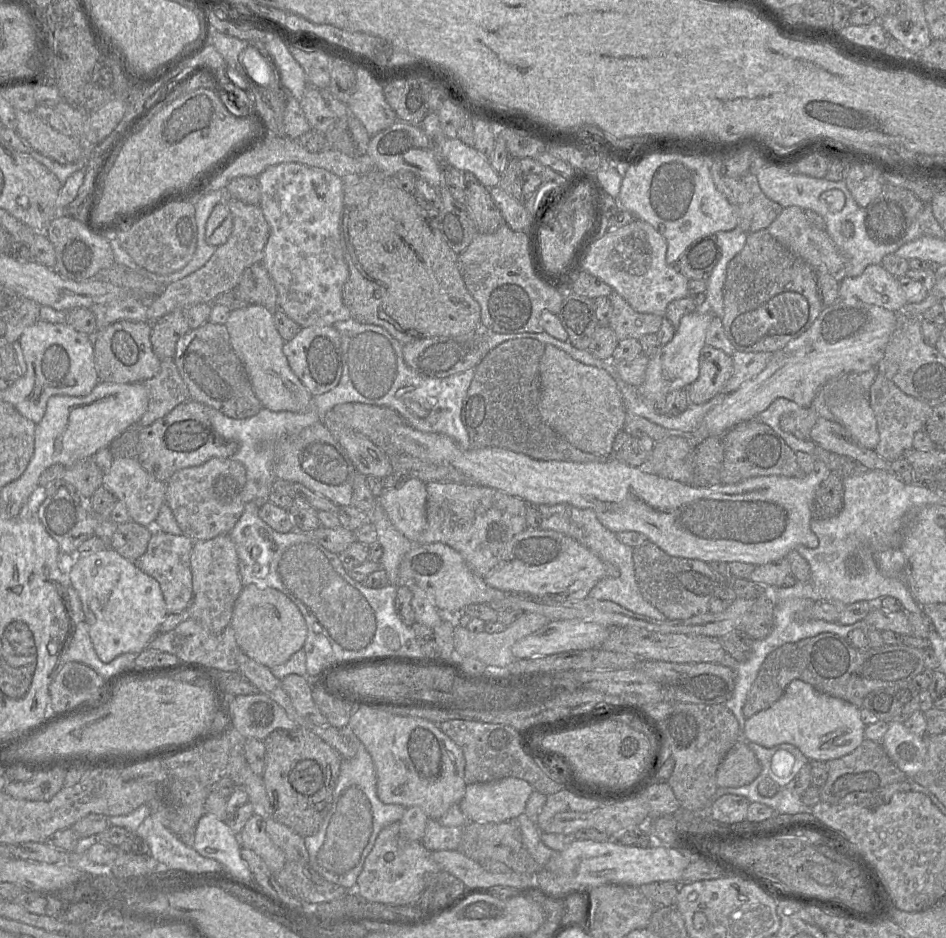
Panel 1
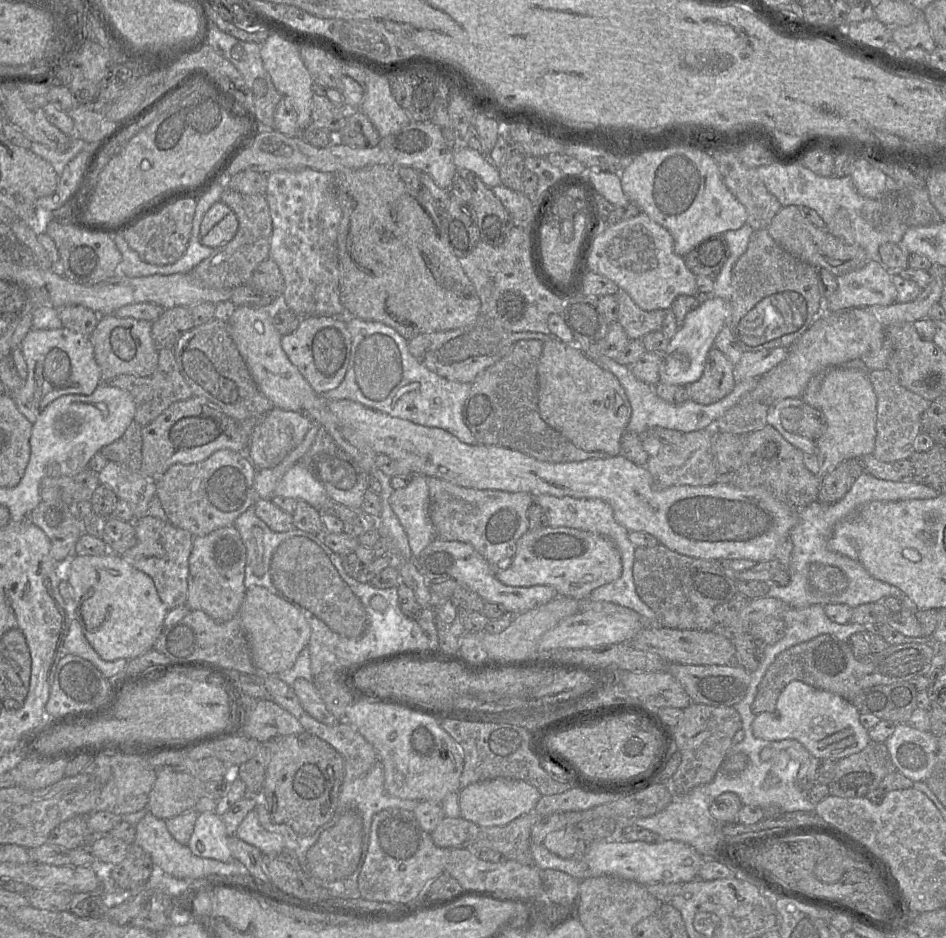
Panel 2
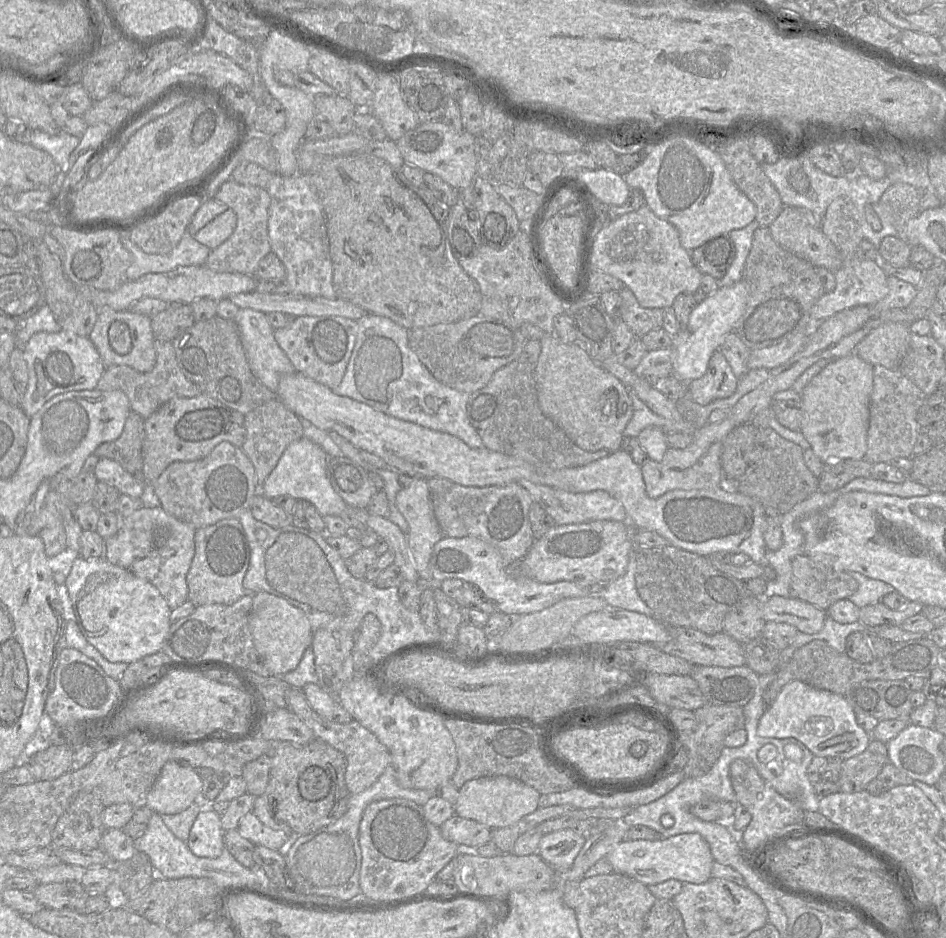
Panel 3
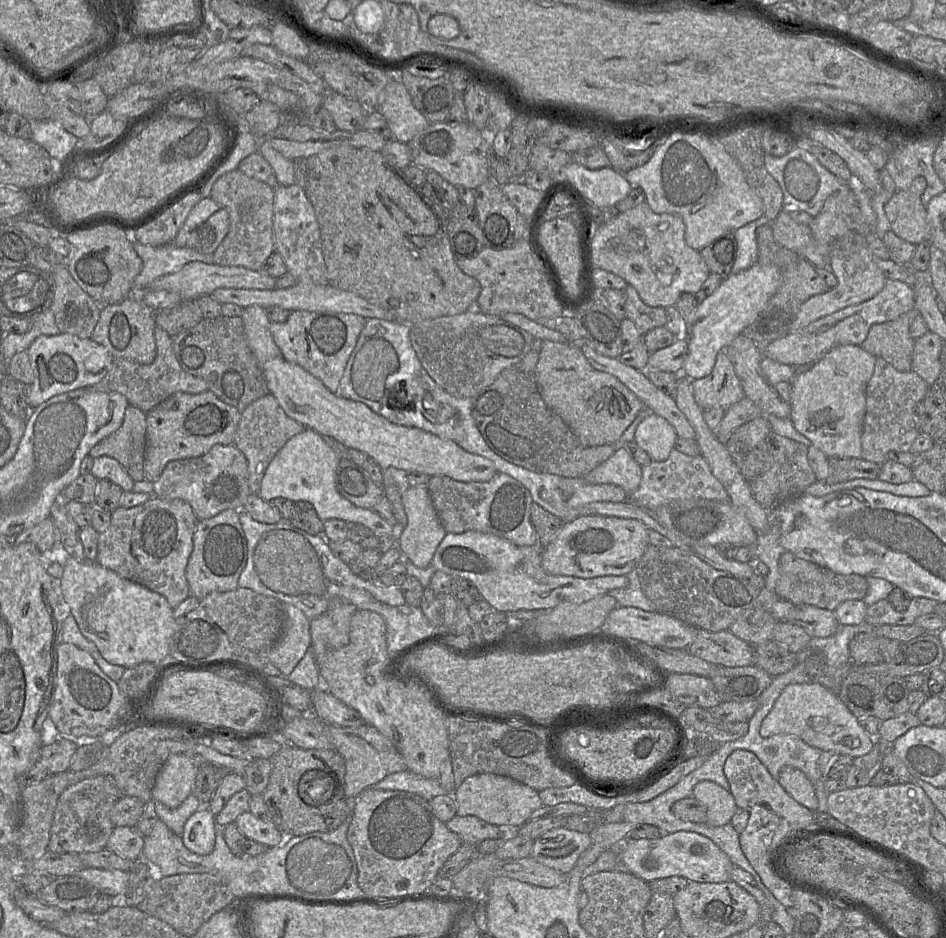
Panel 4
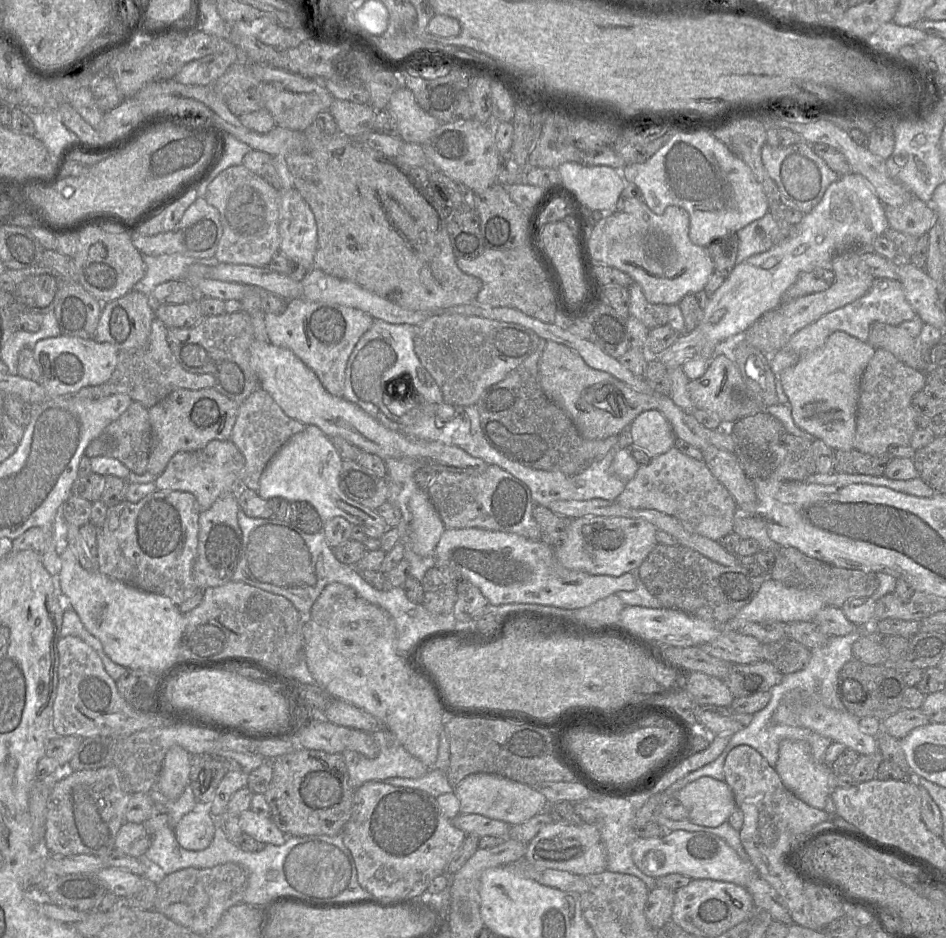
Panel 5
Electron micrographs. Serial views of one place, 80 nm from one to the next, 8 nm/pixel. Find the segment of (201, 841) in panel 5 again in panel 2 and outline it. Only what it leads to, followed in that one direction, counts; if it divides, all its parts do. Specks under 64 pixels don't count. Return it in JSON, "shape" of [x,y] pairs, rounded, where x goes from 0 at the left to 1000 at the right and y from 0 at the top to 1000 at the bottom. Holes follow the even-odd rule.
{"shape":[[[227,865],[209,868],[198,902],[209,914],[227,916],[234,919],[241,919],[246,916],[241,903],[238,880]]]}

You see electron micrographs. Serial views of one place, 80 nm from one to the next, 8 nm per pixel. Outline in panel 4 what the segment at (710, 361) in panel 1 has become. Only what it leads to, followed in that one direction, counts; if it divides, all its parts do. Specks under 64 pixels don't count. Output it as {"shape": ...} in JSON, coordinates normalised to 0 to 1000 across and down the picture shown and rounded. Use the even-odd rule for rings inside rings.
{"shape":[[[767,374],[758,377],[753,397],[743,403],[730,405],[734,425],[743,437],[770,436],[788,424],[776,389]]]}

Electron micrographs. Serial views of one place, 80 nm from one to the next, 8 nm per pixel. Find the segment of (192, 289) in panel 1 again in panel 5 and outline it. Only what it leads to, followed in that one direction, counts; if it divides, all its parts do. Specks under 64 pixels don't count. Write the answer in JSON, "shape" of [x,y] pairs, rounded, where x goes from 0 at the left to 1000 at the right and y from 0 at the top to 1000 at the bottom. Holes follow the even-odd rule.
{"shape":[[[254,175],[233,183],[220,197],[216,211],[230,224],[236,242],[226,272],[229,278],[282,285],[289,273],[296,269],[297,203]]]}

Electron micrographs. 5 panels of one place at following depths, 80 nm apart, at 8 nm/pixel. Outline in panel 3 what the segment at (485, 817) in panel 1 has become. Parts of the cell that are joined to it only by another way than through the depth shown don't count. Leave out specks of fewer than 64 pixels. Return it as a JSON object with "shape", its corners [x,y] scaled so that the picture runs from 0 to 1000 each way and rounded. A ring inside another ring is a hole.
{"shape":[[[534,826],[510,827],[493,833],[484,842],[480,868],[518,883],[531,883],[549,875],[570,859],[571,845],[554,834]]]}

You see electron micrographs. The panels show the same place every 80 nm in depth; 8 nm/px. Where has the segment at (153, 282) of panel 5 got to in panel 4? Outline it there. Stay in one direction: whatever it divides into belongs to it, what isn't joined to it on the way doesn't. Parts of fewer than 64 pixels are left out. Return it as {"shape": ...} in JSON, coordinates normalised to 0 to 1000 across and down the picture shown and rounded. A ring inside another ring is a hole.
{"shape":[[[141,256],[141,262],[151,279],[150,287],[142,299],[142,314],[156,309],[164,297],[186,290],[200,279],[226,281],[224,271],[216,271],[200,263],[187,263],[183,260],[160,262],[145,256]]]}

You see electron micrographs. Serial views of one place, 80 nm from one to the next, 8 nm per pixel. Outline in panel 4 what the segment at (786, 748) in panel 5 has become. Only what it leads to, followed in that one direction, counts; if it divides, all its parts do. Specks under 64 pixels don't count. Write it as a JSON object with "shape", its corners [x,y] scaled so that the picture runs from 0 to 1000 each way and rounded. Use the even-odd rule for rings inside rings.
{"shape":[[[828,817],[822,834],[844,856],[857,865],[864,865],[865,853],[854,828],[845,820]]]}

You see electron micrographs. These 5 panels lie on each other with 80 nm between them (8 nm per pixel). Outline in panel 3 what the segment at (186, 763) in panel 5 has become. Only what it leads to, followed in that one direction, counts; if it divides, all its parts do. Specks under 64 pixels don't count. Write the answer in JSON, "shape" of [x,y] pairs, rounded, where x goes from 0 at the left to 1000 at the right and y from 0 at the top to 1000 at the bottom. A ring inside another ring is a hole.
{"shape":[[[179,810],[155,848],[154,858],[168,869],[197,864],[212,845],[214,830],[199,816]]]}

